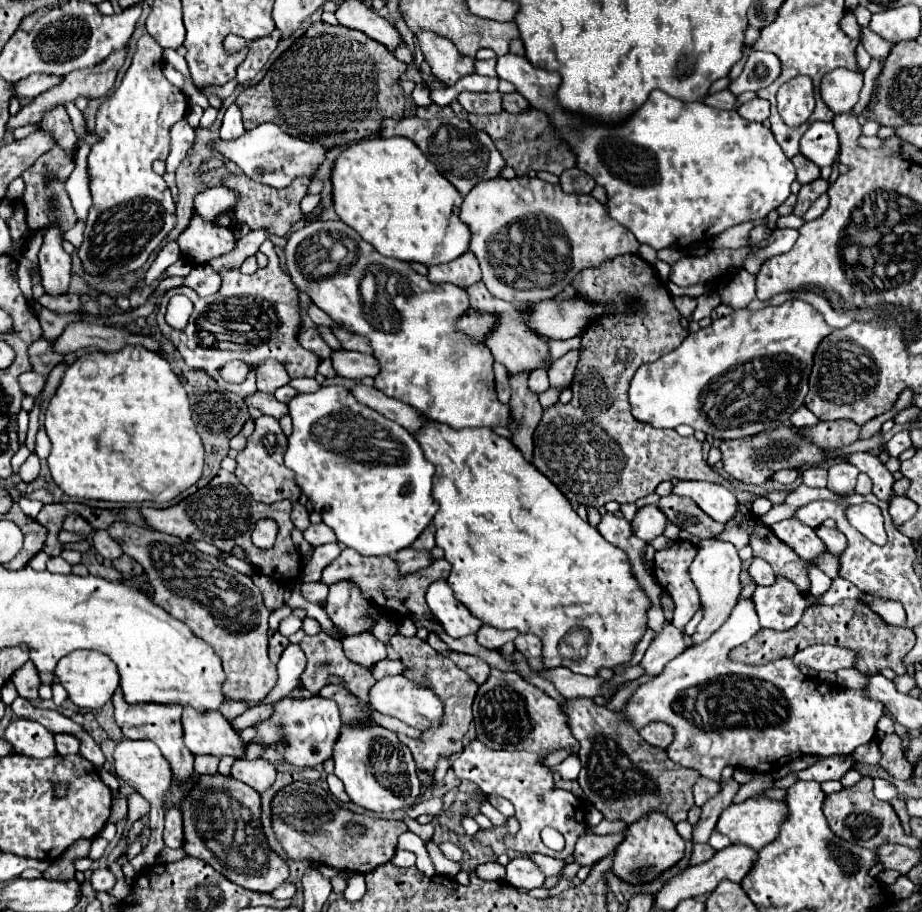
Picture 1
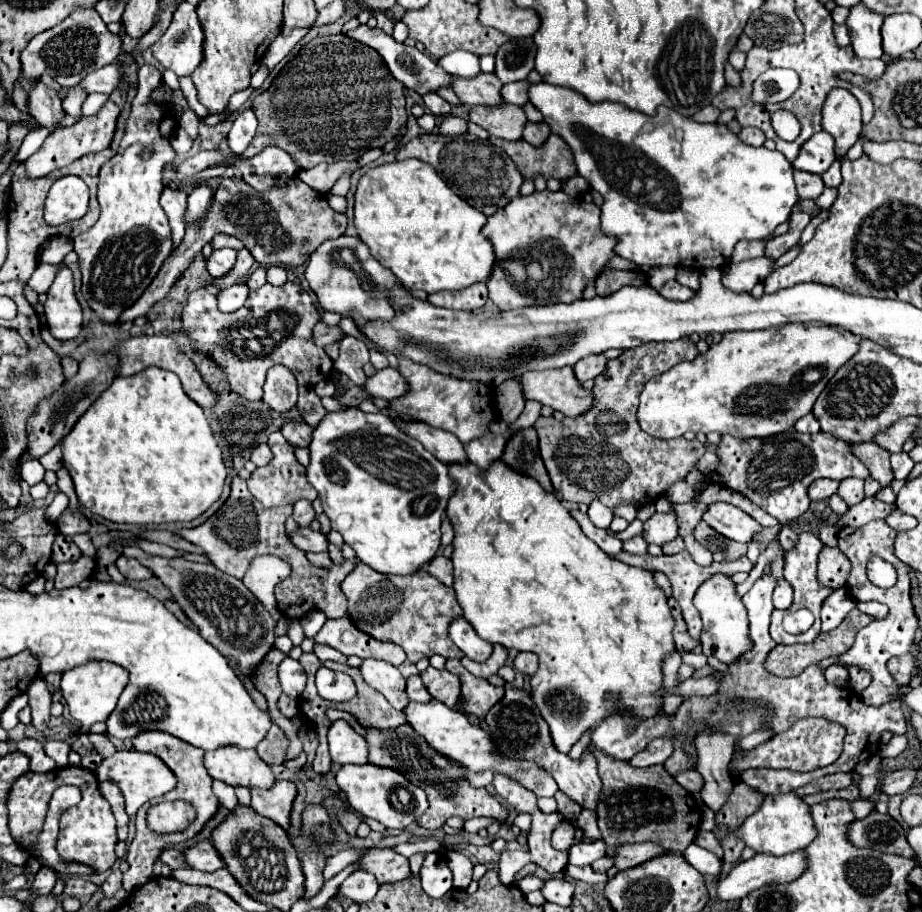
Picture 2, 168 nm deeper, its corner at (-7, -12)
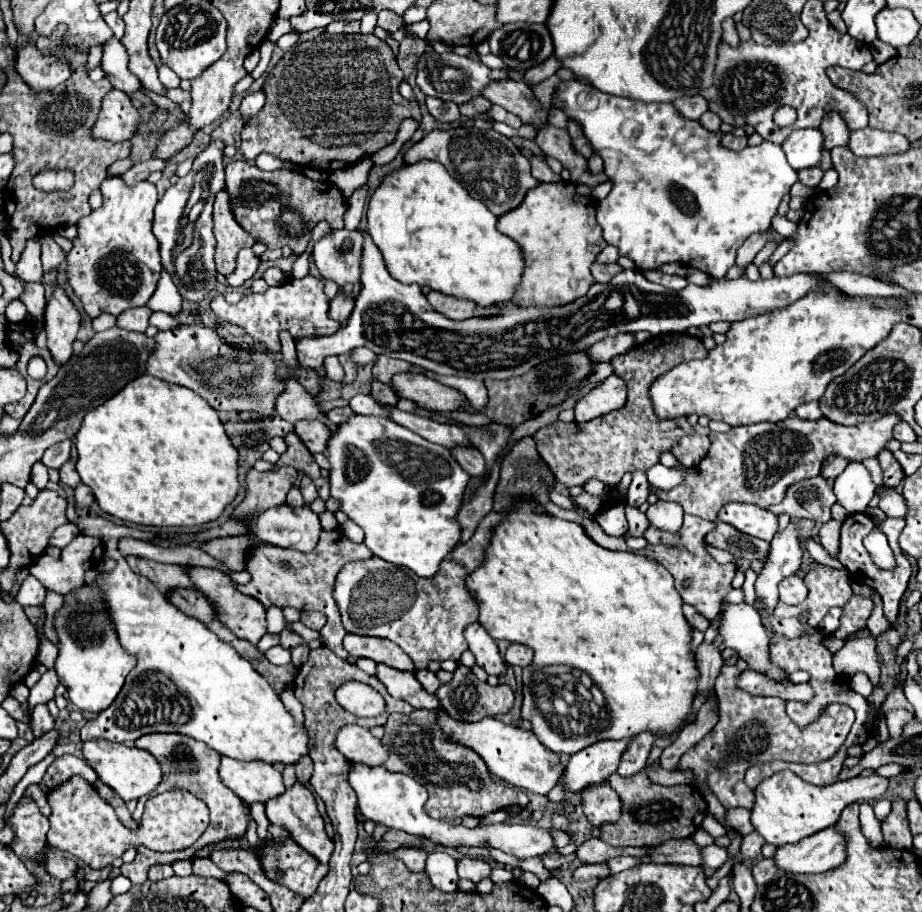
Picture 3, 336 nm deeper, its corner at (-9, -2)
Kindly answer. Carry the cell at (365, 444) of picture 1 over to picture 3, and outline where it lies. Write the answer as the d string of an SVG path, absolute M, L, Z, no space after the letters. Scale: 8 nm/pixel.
M356 414L330 436L328 460L332 464L330 494L342 502L342 512L366 532L364 544L372 554L396 566L406 566L422 578L432 578L440 562L460 544L462 526L456 522L456 516L470 484L470 474L460 468L452 452L438 444L430 444L390 418Z

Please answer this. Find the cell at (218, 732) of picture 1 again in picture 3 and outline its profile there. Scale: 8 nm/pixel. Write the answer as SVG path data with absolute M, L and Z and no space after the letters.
M222 756L220 760L220 778L222 782L246 804L266 802L280 796L286 788L282 784L282 774L274 766L256 762L238 762L234 758Z

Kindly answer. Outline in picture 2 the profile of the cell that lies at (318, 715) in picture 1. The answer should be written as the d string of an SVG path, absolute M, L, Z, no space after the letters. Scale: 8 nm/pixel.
M334 720L328 730L330 758L334 764L366 764L368 746L366 740L346 722Z

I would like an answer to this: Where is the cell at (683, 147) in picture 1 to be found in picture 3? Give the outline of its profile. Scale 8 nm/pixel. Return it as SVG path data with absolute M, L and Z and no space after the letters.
M572 80L556 88L556 96L566 104L568 118L582 124L594 152L604 158L606 176L614 182L612 192L598 202L596 220L604 232L604 240L618 248L620 256L630 258L638 270L656 270L670 262L680 262L698 268L710 276L724 276L744 240L756 232L766 232L770 220L778 210L784 194L790 192L798 180L796 170L786 162L778 144L762 140L758 146L748 146L742 152L722 148L722 132L708 132L700 122L678 116L678 110L668 102L634 102L598 94L598 108L586 112L578 104L578 94L588 90L586 84Z

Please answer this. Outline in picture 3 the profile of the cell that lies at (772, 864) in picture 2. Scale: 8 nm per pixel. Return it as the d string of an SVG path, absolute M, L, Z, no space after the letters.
M830 826L798 844L780 846L774 860L782 870L794 874L820 874L834 870L846 860L846 836Z

